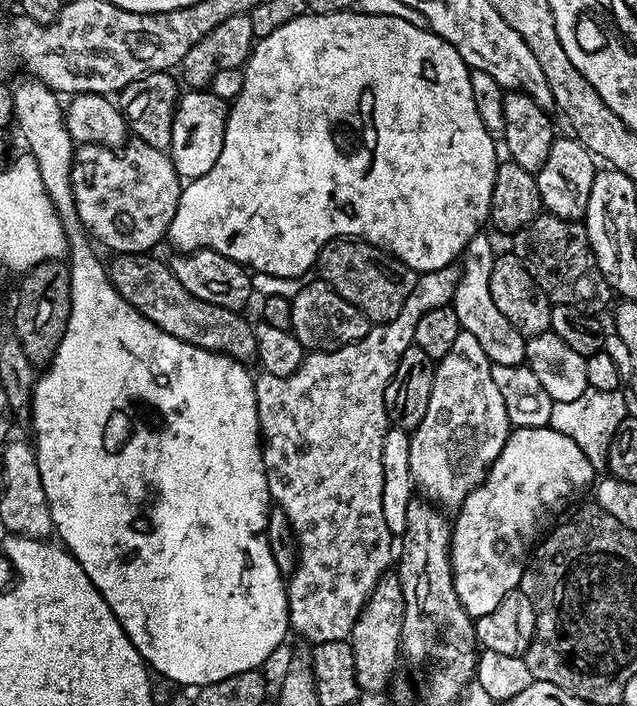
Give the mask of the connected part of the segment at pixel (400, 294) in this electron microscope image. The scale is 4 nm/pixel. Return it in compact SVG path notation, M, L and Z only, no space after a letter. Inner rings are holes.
M337 238L322 246L318 257L318 276L324 283L346 298L372 324L384 324L390 318L398 318L398 310L416 285L417 273L390 253L375 248L359 238Z

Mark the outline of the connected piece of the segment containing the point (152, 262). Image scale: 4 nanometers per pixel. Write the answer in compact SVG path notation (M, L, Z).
M117 252L107 261L108 281L117 294L127 304L134 306L143 316L162 330L170 334L173 340L181 340L197 348L205 348L211 352L221 352L224 356L232 356L235 360L248 362L256 356L256 329L243 320L240 312L222 306L214 306L210 302L202 302L202 298L194 298L174 278L167 263L162 259L155 260L155 255L147 252Z

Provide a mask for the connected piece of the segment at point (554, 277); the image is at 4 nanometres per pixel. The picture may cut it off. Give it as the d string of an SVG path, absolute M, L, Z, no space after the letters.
M541 214L511 237L510 251L519 258L522 266L538 282L553 305L569 304L571 308L581 308L583 312L603 313L603 308L614 293L608 287L606 278L592 253L592 243L588 241L588 229L579 220L563 220L551 214Z

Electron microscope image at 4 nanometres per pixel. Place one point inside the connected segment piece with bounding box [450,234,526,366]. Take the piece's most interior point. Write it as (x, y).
(477, 314)

